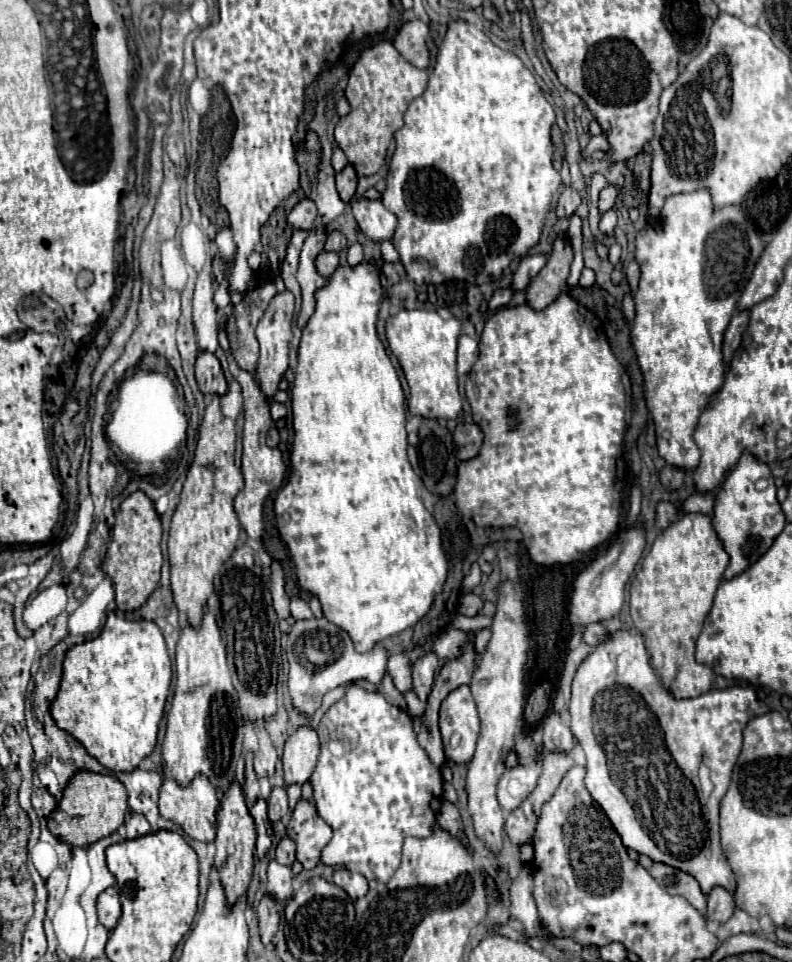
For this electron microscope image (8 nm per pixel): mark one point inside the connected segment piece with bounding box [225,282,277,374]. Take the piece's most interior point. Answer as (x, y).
(241, 326)

